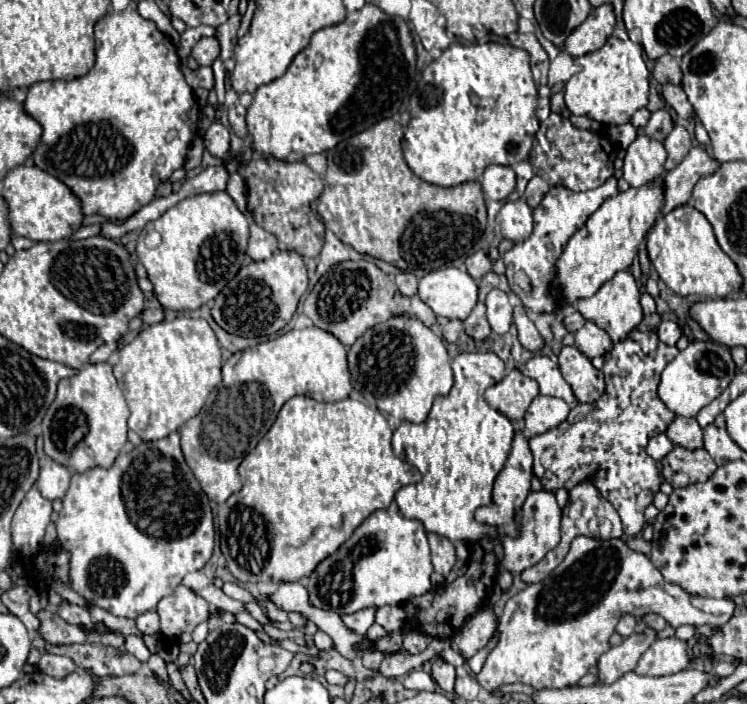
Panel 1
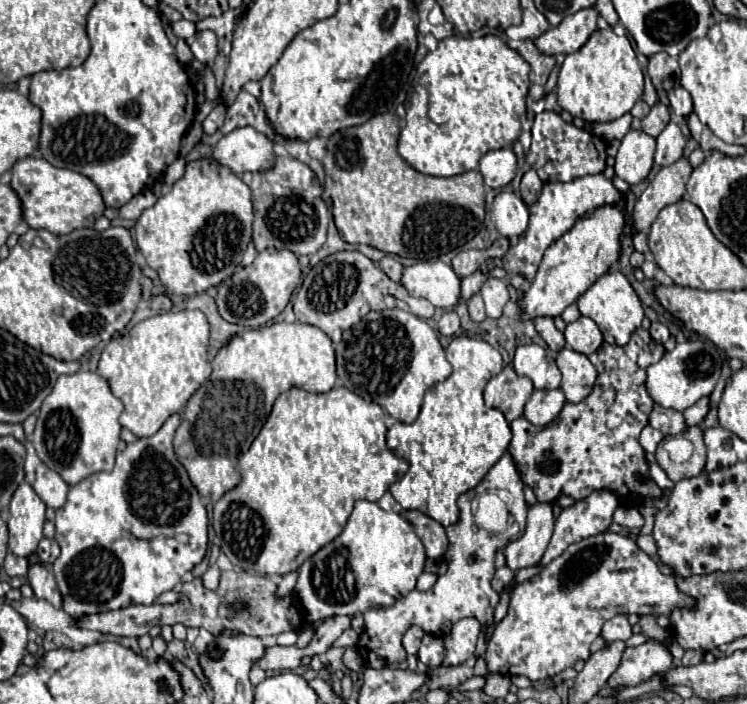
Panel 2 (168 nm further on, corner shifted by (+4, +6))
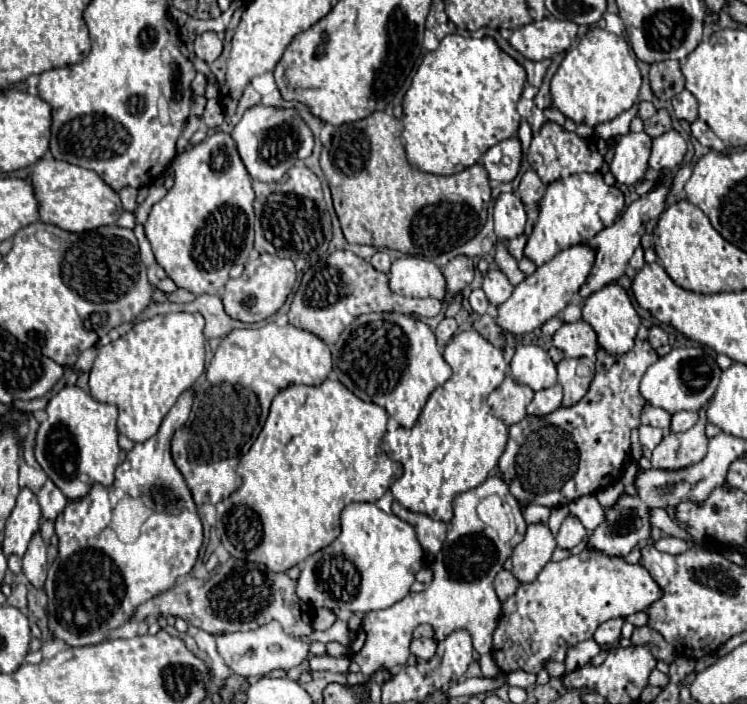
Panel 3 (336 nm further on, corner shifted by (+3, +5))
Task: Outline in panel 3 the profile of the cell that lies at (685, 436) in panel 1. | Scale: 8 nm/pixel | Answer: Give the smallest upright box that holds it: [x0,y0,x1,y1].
[641,405,671,431]

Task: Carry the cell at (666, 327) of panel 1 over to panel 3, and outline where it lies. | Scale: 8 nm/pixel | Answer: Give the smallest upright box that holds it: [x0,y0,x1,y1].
[649,327,667,349]

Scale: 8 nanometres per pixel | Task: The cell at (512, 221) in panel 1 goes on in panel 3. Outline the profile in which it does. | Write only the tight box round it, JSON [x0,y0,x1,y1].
[493,193,525,239]

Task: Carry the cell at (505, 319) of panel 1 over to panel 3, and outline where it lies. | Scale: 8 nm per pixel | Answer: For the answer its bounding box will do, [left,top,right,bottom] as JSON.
[483,269,513,305]

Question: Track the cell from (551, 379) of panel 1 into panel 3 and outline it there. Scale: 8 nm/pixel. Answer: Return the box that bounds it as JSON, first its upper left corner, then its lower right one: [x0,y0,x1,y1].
[511,345,557,391]

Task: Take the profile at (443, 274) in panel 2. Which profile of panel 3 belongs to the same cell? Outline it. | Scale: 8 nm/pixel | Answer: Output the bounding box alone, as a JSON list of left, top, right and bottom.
[389,257,445,297]

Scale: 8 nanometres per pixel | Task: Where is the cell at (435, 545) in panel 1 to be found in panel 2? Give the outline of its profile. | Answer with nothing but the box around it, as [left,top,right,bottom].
[402,510,448,560]

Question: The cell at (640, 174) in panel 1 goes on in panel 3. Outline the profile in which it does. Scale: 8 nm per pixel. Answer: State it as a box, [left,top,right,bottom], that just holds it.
[609,131,651,185]

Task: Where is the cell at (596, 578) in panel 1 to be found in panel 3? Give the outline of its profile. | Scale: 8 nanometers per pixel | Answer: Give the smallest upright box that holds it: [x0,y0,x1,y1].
[493,551,661,673]

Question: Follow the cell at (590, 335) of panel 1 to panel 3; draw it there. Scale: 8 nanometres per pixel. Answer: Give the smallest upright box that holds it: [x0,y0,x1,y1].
[553,321,599,357]

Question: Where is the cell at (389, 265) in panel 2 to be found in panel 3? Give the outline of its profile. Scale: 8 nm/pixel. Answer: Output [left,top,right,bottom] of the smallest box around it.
[371,251,391,273]

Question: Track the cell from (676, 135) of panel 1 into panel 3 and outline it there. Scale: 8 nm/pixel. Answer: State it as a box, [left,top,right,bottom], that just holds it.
[649,129,687,171]

